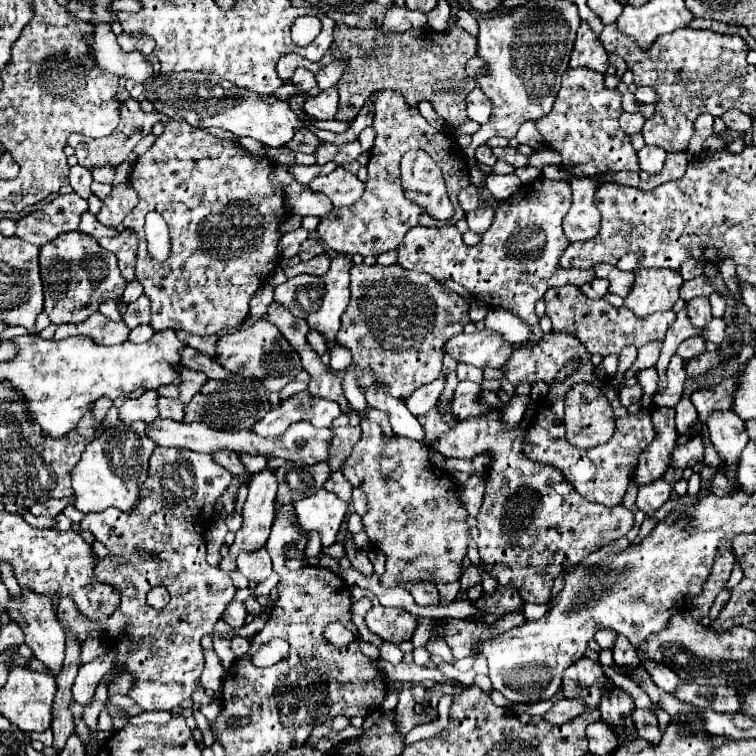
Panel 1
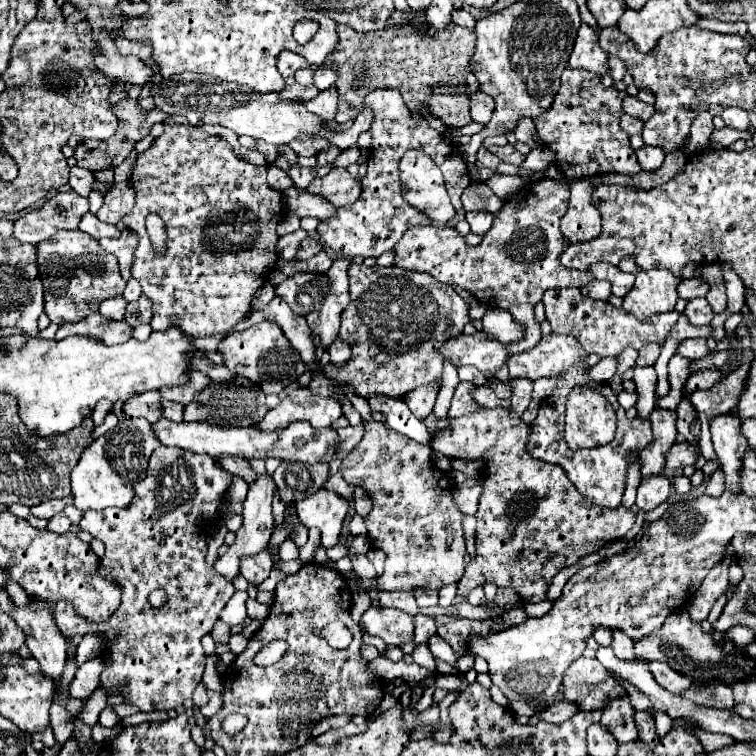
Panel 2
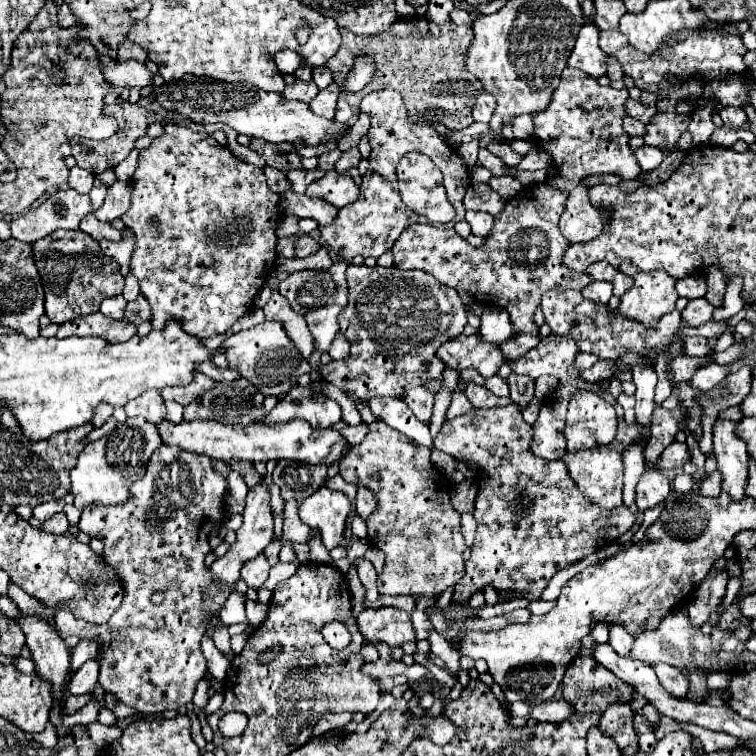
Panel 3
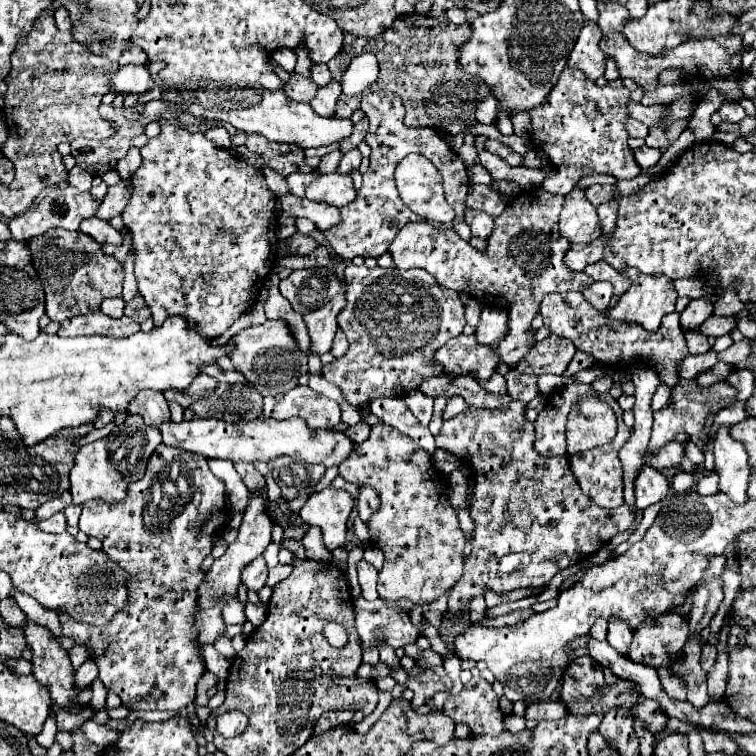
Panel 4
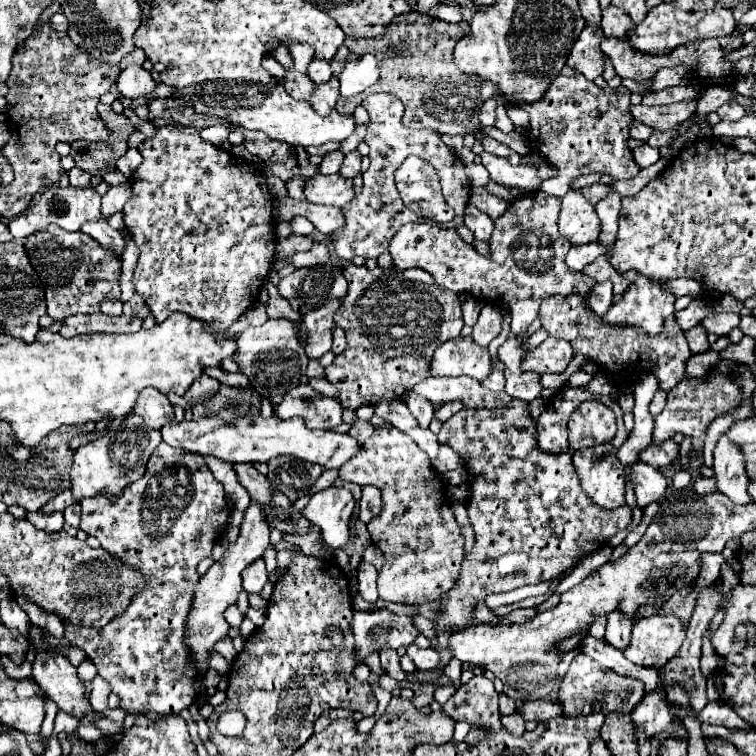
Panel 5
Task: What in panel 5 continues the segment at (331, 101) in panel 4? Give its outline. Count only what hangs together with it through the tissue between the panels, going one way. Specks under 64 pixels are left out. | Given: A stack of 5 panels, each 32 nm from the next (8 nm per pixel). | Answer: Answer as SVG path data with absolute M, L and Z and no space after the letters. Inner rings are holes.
M330 78L330 82L316 86L316 92L312 94L310 104L312 104L312 108L314 108L318 114L328 116L328 114L334 110L338 96L340 96L340 84L338 84L336 78Z

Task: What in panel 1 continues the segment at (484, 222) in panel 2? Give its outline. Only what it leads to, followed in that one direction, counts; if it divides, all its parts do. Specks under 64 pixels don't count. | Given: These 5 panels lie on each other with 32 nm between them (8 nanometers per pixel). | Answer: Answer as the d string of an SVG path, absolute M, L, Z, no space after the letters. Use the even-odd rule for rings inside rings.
M482 204L480 208L476 208L474 212L468 212L468 214L466 214L468 228L470 228L472 232L476 232L476 234L484 234L484 230L490 228L492 218L494 218L494 208L484 206L484 204Z

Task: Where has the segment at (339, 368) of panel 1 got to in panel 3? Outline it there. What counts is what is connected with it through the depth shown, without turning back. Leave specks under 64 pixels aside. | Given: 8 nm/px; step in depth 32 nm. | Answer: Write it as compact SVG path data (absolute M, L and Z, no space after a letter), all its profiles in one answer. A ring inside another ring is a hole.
M340 334L336 336L328 354L332 356L332 360L346 360L350 356L350 348L348 348L348 342L344 340L344 336L340 336Z

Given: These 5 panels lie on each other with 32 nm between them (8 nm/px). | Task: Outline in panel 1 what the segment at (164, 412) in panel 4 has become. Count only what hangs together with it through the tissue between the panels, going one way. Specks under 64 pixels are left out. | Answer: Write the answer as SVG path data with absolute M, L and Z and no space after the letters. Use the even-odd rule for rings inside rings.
M148 390L146 394L142 394L136 400L126 400L120 408L118 408L118 416L122 422L130 424L136 420L144 420L144 422L152 422L158 418L158 392L156 390Z

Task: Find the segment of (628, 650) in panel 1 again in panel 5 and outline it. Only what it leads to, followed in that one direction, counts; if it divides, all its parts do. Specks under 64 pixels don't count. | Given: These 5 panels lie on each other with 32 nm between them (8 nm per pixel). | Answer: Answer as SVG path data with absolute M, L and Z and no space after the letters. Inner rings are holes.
M612 612L612 616L608 616L606 642L622 652L626 644L630 644L630 630L632 630L632 624L628 624L626 616L620 616L620 612Z

